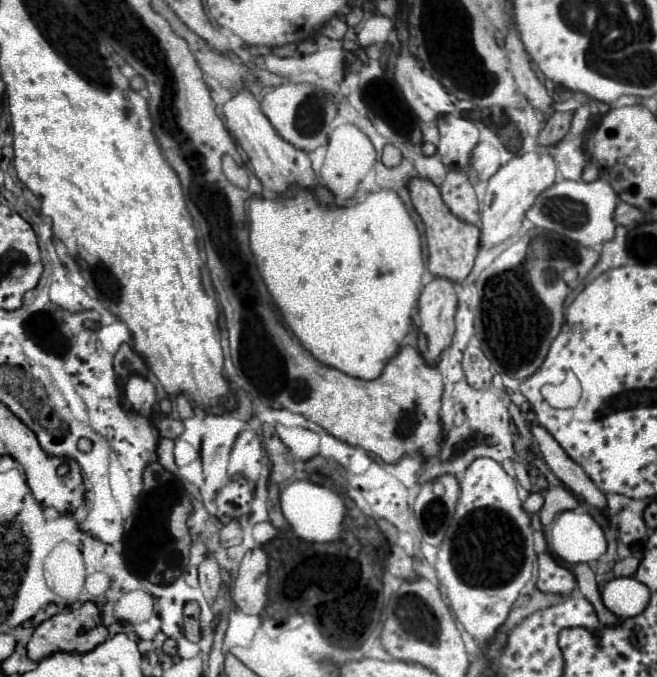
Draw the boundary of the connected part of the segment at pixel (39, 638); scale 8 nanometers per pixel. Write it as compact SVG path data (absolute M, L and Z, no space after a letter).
M84 603L80 609L68 611L68 613L58 613L52 619L40 623L34 629L34 635L28 643L28 657L30 661L40 661L44 657L50 657L58 651L66 651L66 653L88 653L94 647L98 647L100 643L104 643L108 639L108 629L102 625L100 621L100 613L98 607L94 603Z

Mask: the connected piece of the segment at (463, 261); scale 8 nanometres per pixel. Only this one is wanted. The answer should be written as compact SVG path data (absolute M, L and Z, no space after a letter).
M410 179L408 191L410 191L410 199L412 199L414 209L426 227L426 239L430 243L430 251L428 251L430 273L434 277L450 279L452 283L462 283L468 277L468 273L474 265L474 259L478 255L480 229L476 225L470 225L470 223L456 219L456 215L452 215L448 211L448 207L444 205L444 201L440 197L440 189L430 179Z

